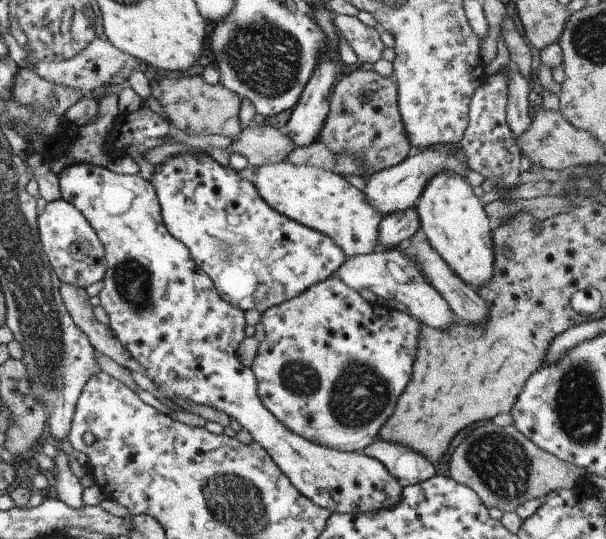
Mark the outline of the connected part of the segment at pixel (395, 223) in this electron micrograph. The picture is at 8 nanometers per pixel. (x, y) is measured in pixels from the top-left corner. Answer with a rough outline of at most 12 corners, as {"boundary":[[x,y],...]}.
{"boundary":[[414,207],[381,217],[377,249],[403,245],[418,227]]}

